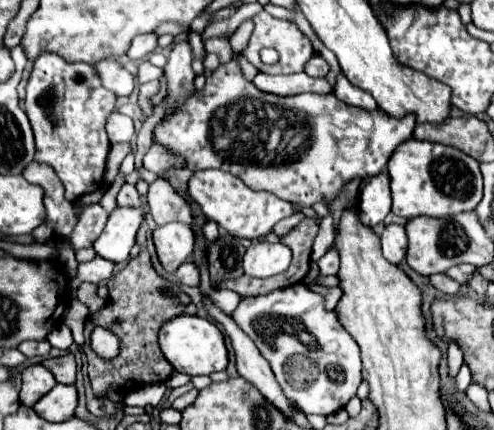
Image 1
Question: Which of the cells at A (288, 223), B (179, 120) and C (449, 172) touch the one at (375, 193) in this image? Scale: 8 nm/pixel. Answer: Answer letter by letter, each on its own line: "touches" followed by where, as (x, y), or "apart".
A: apart
B: touches (375, 174)
C: touches (390, 191)

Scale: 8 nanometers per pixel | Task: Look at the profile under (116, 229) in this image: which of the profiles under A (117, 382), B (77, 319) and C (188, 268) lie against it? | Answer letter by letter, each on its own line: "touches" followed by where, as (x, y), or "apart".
A: touches (137, 230)
B: apart
C: apart

